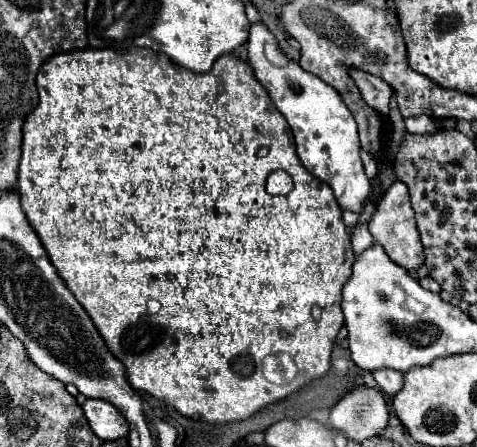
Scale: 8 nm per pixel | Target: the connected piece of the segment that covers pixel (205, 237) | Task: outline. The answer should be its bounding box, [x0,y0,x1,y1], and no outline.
[18,48,354,424]

